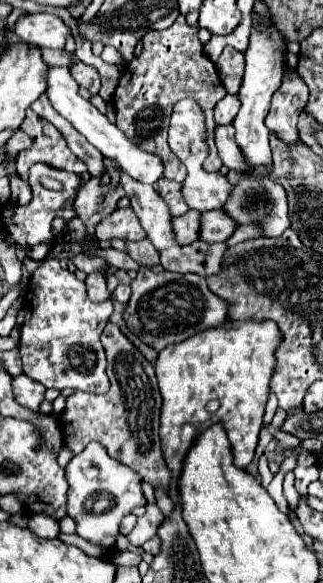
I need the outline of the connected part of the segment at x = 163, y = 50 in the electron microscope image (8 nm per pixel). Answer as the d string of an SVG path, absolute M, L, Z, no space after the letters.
M180 16L168 30L150 30L142 38L144 52L126 64L122 70L120 84L114 94L116 108L116 126L134 142L140 150L158 154L164 164L164 178L182 182L186 178L186 168L168 148L166 132L172 108L182 98L194 98L206 106L208 126L216 126L212 118L212 106L226 96L226 90L218 78L214 62L204 56L202 42L198 40L198 26L190 28L186 18Z

